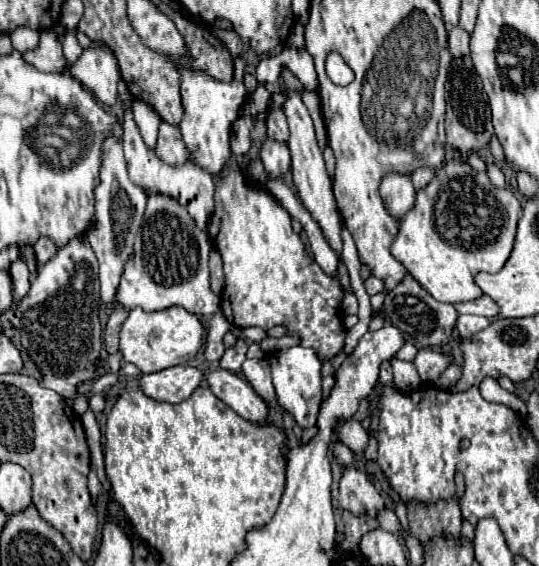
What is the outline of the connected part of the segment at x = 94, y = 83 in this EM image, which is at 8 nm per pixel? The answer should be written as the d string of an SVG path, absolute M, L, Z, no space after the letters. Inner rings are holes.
M86 49L86 51L82 51L82 55L76 59L76 63L68 65L70 77L74 77L74 79L80 81L82 85L86 85L104 105L114 105L114 103L116 103L116 83L118 83L116 71L118 71L116 57L114 57L108 49Z

